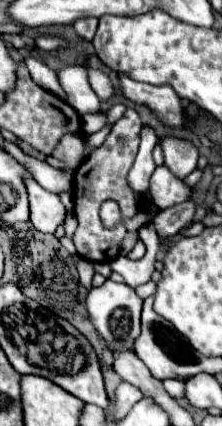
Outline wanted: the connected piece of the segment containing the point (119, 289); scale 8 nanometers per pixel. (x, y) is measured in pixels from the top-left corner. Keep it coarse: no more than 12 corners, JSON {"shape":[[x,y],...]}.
{"shape":[[107,279],[85,301],[89,321],[107,345],[113,313],[137,325],[143,301],[129,285]]}

